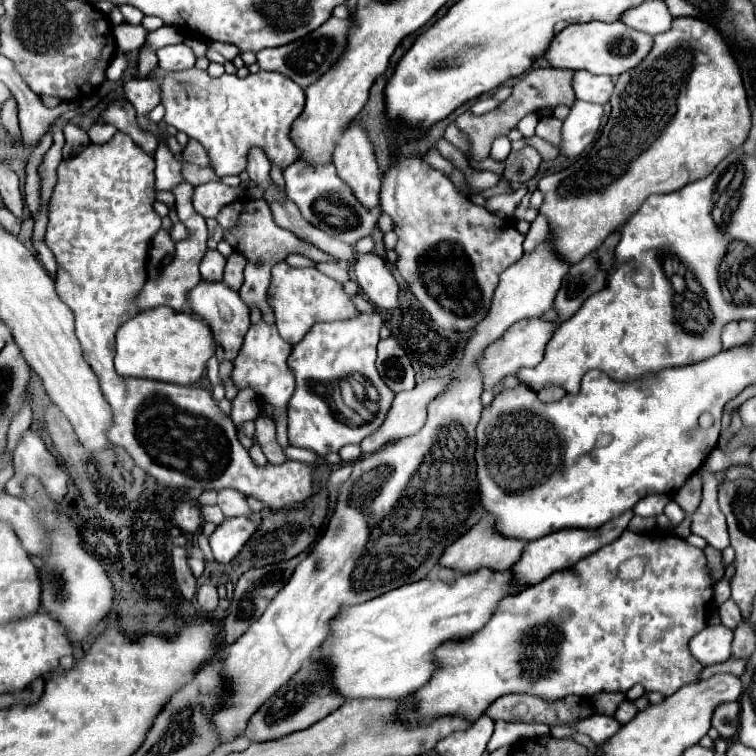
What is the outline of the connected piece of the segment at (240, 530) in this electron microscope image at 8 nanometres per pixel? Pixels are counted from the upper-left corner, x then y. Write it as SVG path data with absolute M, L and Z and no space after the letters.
M247 516L227 518L209 538L215 560L221 564L229 564L243 550L255 530L257 526Z

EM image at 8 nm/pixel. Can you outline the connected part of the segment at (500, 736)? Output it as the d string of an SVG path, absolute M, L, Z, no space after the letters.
M497 720L486 751L491 753L501 748L501 746L509 746L519 738L541 738L541 736L549 736L549 734L551 734L549 726L541 726L541 724L507 724L503 720Z

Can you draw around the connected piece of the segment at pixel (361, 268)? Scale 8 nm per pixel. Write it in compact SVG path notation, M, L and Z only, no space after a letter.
M373 252L357 254L357 260L353 264L353 274L361 290L377 308L391 310L397 306L399 286L381 256Z

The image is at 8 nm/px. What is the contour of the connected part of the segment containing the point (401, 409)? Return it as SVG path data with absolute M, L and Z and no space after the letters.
M449 374L449 376L437 376L437 378L429 378L429 380L425 380L423 384L417 384L413 390L407 390L407 392L399 392L399 394L395 394L395 400L393 400L393 404L391 404L391 410L387 412L387 418L385 418L383 426L381 426L375 434L367 436L367 438L361 442L361 450L363 450L363 454L371 454L371 452L379 450L381 446L385 446L385 444L389 444L389 442L393 442L393 440L397 440L397 438L411 436L411 434L415 434L415 432L419 432L421 426L425 424L429 402L435 400L437 394L441 394L447 386L451 386L453 380L455 380L453 374Z

